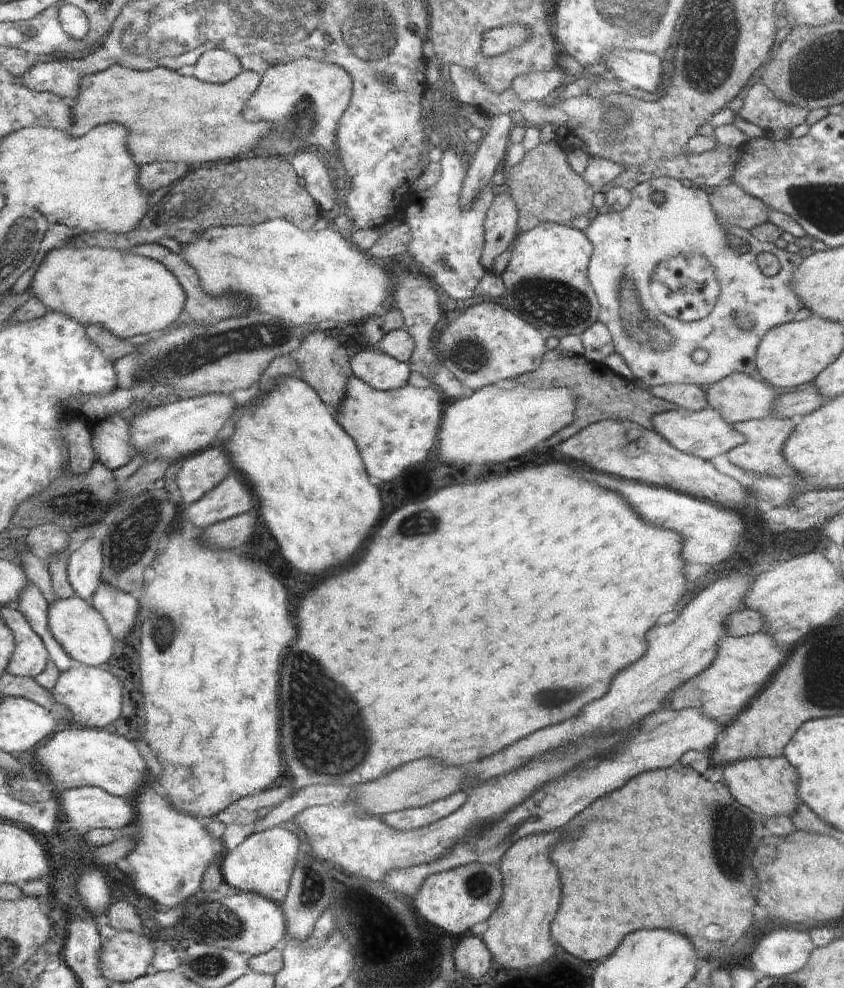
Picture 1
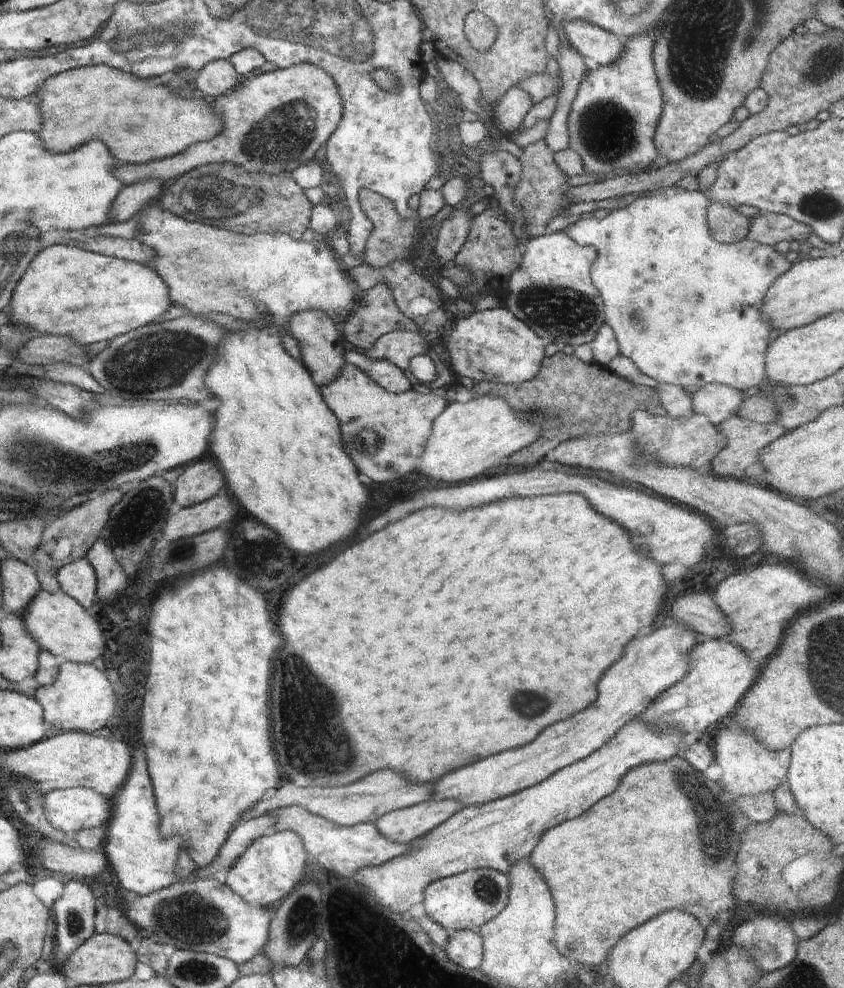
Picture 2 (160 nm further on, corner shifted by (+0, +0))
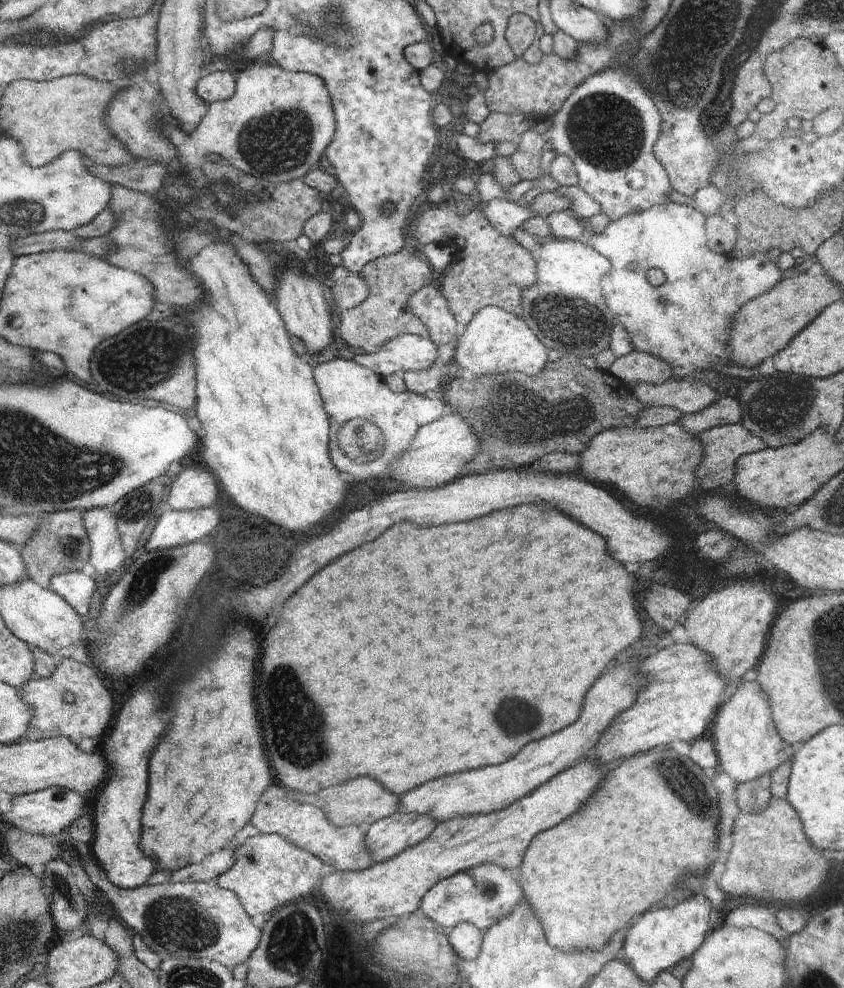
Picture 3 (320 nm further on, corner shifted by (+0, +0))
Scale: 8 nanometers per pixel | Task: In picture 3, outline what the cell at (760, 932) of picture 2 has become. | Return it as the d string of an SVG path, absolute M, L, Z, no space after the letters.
M756 905L738 906L726 916L726 923L733 928L738 928L738 930L750 927L759 929L774 936L778 942L780 942L780 938L788 940L788 936L778 925L773 908L762 908L762 906Z

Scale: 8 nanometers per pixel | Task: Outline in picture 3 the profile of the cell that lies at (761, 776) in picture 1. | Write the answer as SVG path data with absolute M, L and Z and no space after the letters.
M753 673L744 678L730 701L719 707L711 727L715 740L713 746L718 758L717 767L726 772L737 786L772 774L784 762L791 762L795 747L784 742L775 730L770 700L758 686Z

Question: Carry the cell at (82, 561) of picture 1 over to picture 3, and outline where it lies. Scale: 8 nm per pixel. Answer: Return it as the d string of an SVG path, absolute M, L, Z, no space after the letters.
M89 570L60 574L52 579L52 591L64 598L77 614L86 616L96 590L96 580Z

